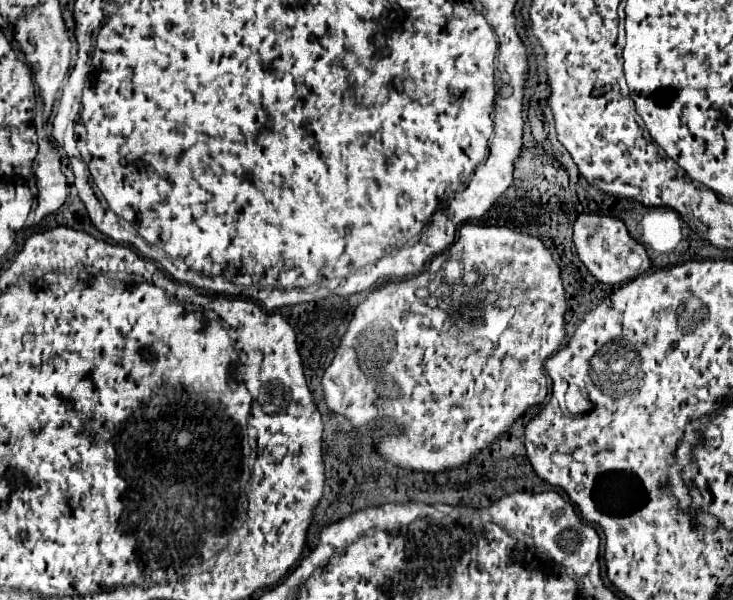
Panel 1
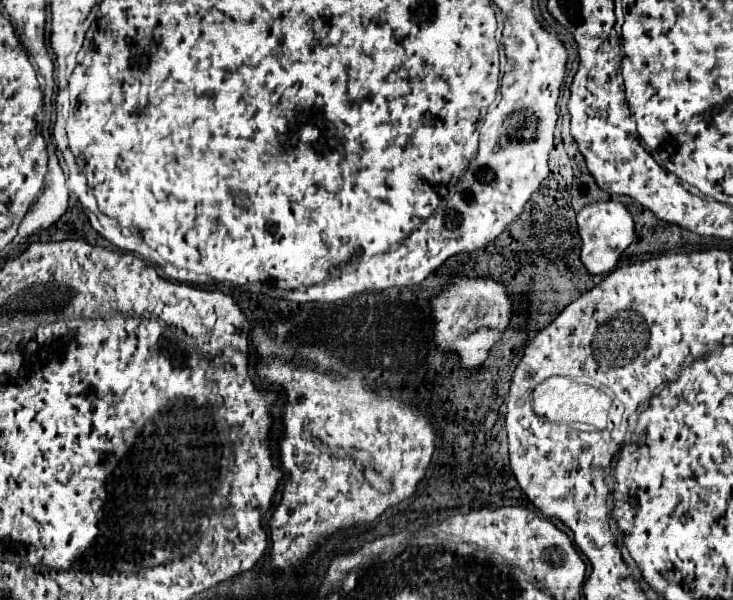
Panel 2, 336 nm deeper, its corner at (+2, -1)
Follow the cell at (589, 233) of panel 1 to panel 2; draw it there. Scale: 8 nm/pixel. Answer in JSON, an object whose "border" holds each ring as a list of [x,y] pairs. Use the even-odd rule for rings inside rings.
{"border":[[[609,200],[609,202],[595,202],[585,206],[579,214],[577,214],[577,226],[579,226],[579,234],[583,238],[583,248],[581,248],[581,260],[585,264],[585,268],[593,274],[593,276],[605,276],[609,274],[617,262],[621,252],[633,242],[635,238],[635,230],[633,230],[633,218],[629,214],[629,210],[617,202],[617,200]]]}

